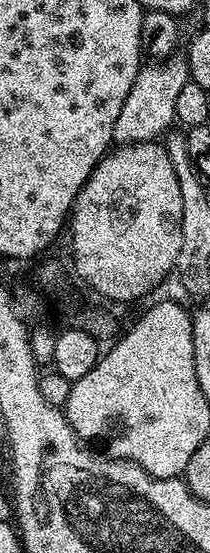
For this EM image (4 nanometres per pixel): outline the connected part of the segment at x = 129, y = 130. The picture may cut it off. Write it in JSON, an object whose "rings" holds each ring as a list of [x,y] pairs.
{"rings":[[[175,54],[166,60],[143,63],[136,74],[136,82],[132,82],[128,98],[124,98],[120,118],[116,118],[114,144],[149,144],[165,137],[171,129],[170,124],[175,123],[176,98],[180,95],[180,89],[190,79],[190,66],[185,55]]]}

